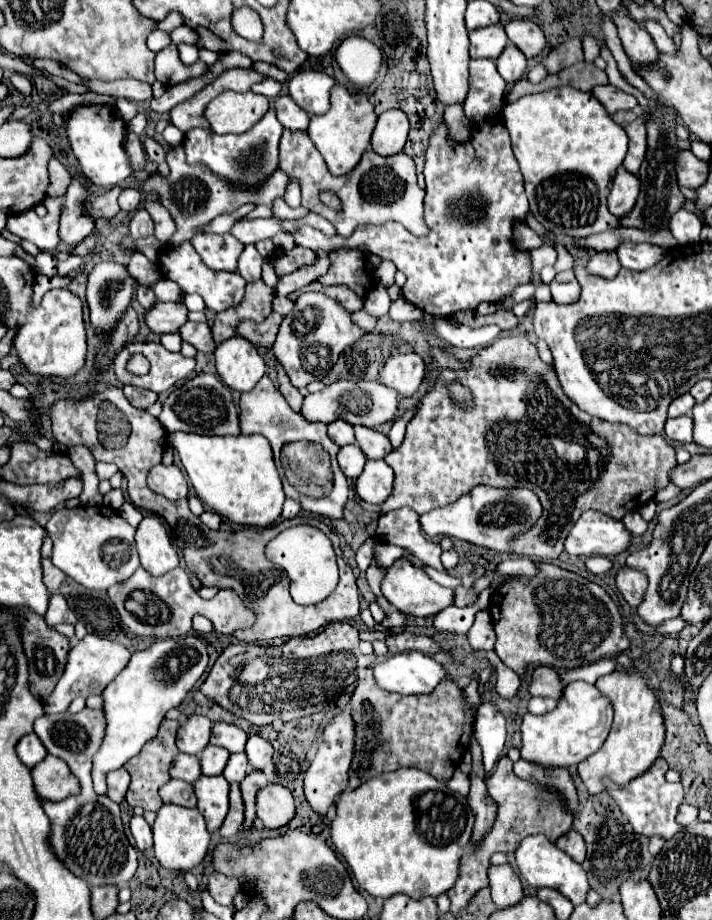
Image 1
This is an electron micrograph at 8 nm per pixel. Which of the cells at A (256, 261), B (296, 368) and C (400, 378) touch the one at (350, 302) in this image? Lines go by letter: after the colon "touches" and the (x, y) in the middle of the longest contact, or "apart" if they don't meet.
A: apart
B: touches (327, 295)
C: apart

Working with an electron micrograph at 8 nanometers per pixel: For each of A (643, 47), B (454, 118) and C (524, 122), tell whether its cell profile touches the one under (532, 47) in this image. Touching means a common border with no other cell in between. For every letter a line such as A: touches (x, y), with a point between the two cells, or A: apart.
A: apart
B: apart
C: apart

